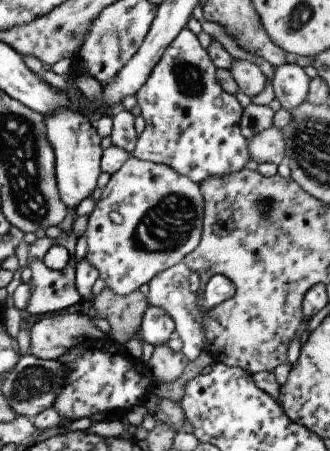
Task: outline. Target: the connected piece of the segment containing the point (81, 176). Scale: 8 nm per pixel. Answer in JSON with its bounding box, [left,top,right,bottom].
[44,108,102,208]

